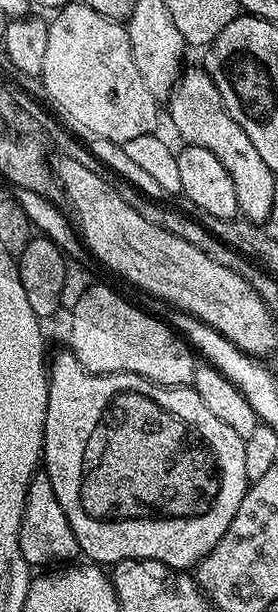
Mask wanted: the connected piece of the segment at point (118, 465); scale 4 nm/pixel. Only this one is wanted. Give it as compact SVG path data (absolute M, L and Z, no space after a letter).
M70 349L60 351L51 356L48 367L48 400L46 401L46 425L44 426L44 454L42 471L50 477L50 485L54 485L54 497L58 497L58 505L62 505L62 513L66 513L66 521L70 521L70 529L74 529L74 537L78 541L81 552L89 555L96 565L115 565L127 559L153 559L162 561L167 567L192 569L201 559L222 541L222 533L230 529L230 521L234 521L234 513L238 513L238 505L242 505L242 497L248 491L246 477L246 449L244 440L229 429L223 421L218 421L210 409L206 409L202 397L193 391L191 386L162 387L159 383L151 383L149 379L138 377L134 373L110 373L109 375L91 375L80 364L78 357Z

